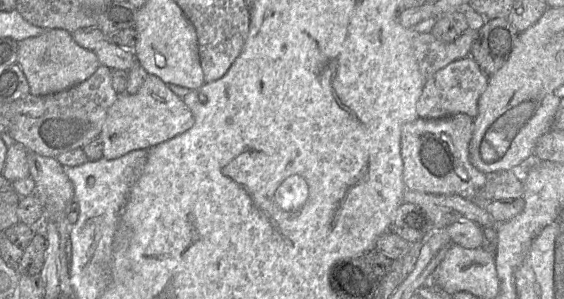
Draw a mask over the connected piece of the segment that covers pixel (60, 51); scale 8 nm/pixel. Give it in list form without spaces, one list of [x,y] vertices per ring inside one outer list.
[[[46,29],[38,36],[18,42],[17,63],[29,83],[30,94],[44,96],[74,87],[90,78],[101,65],[94,51],[78,45],[64,29]]]

